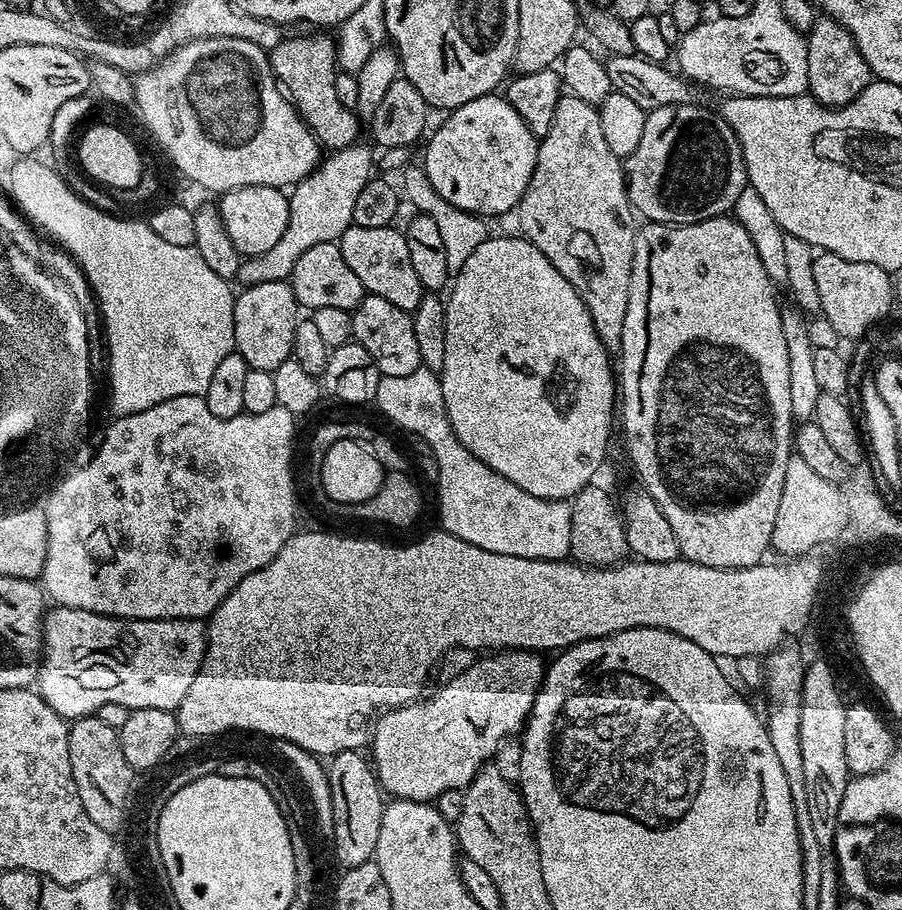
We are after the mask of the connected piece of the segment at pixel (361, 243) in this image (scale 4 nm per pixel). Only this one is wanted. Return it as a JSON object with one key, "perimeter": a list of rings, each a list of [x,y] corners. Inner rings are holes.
{"perimeter":[[[352,224],[340,235],[338,243],[346,266],[354,270],[365,293],[386,298],[386,302],[394,302],[394,306],[409,314],[426,295],[426,290],[418,282],[418,274],[410,263],[410,250],[406,247],[406,238],[399,227],[379,228]]]}

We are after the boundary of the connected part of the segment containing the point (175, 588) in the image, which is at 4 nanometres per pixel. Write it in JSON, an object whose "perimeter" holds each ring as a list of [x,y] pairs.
{"perimeter":[[[183,396],[182,398],[170,398],[166,402],[158,402],[158,406],[150,406],[150,410],[142,410],[138,414],[116,416],[113,421],[113,424],[105,430],[104,437],[99,437],[97,457],[96,460],[93,460],[91,467],[85,468],[84,472],[79,475],[73,475],[72,480],[67,480],[62,485],[59,485],[59,491],[55,491],[54,494],[46,497],[45,504],[48,505],[43,505],[42,511],[46,518],[48,545],[46,546],[46,562],[44,563],[44,571],[42,573],[42,587],[47,599],[53,605],[62,608],[81,608],[82,610],[97,612],[103,616],[125,616],[127,620],[203,621],[205,618],[211,616],[212,611],[228,597],[228,592],[234,590],[234,586],[238,586],[238,582],[242,582],[242,578],[254,574],[254,570],[258,570],[270,563],[278,554],[278,550],[282,550],[282,546],[297,531],[295,516],[298,511],[298,505],[296,505],[296,488],[292,485],[292,439],[296,436],[297,417],[293,416],[290,410],[277,406],[270,410],[265,410],[262,414],[241,414],[234,418],[219,420],[214,414],[210,414],[203,396]]]}

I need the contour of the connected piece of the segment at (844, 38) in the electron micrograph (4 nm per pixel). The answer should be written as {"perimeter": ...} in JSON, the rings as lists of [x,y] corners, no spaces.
{"perimeter":[[[819,17],[806,39],[808,92],[820,104],[829,108],[844,107],[871,83],[869,64],[862,58],[849,32],[832,17]]]}

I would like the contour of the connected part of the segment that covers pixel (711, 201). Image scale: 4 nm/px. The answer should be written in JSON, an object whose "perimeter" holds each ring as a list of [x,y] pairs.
{"perimeter":[[[699,103],[695,104],[677,104],[676,106],[662,106],[655,108],[653,112],[647,113],[642,126],[642,138],[638,141],[638,150],[634,150],[634,154],[626,157],[626,179],[628,182],[628,200],[632,204],[633,209],[645,221],[655,222],[658,224],[697,224],[703,220],[709,220],[715,216],[722,216],[733,211],[738,202],[739,194],[741,194],[745,185],[748,184],[748,168],[744,165],[744,155],[740,149],[738,138],[734,134],[734,130],[727,122],[720,117],[719,111],[708,108],[700,108]]]}

